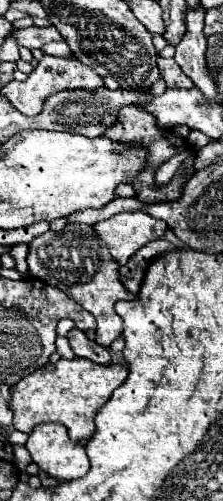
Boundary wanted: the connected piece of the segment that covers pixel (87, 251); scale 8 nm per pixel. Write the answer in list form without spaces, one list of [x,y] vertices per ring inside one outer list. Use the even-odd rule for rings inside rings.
[[[72,222],[62,232],[48,230],[46,234],[34,238],[28,248],[28,270],[34,278],[62,290],[70,298],[74,298],[82,308],[94,314],[96,326],[96,342],[100,346],[110,346],[122,332],[122,320],[118,318],[114,304],[118,300],[130,300],[132,294],[124,288],[118,274],[118,262],[110,256],[108,246],[100,240],[92,226],[82,222]]]

